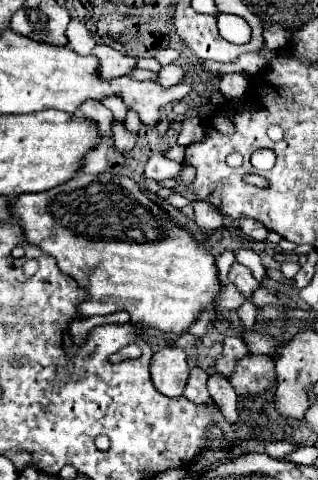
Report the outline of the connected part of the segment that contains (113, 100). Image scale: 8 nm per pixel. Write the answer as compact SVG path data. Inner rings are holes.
M107 97L101 101L101 103L111 110L114 119L120 120L120 122L125 122L127 108L120 98L117 97Z

